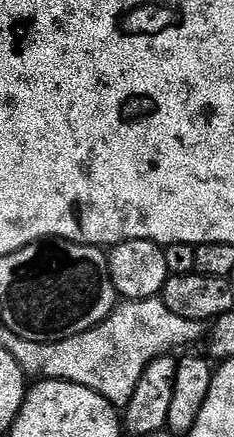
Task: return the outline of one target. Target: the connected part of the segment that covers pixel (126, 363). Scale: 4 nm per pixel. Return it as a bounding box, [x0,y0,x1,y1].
[44,299,174,407]

